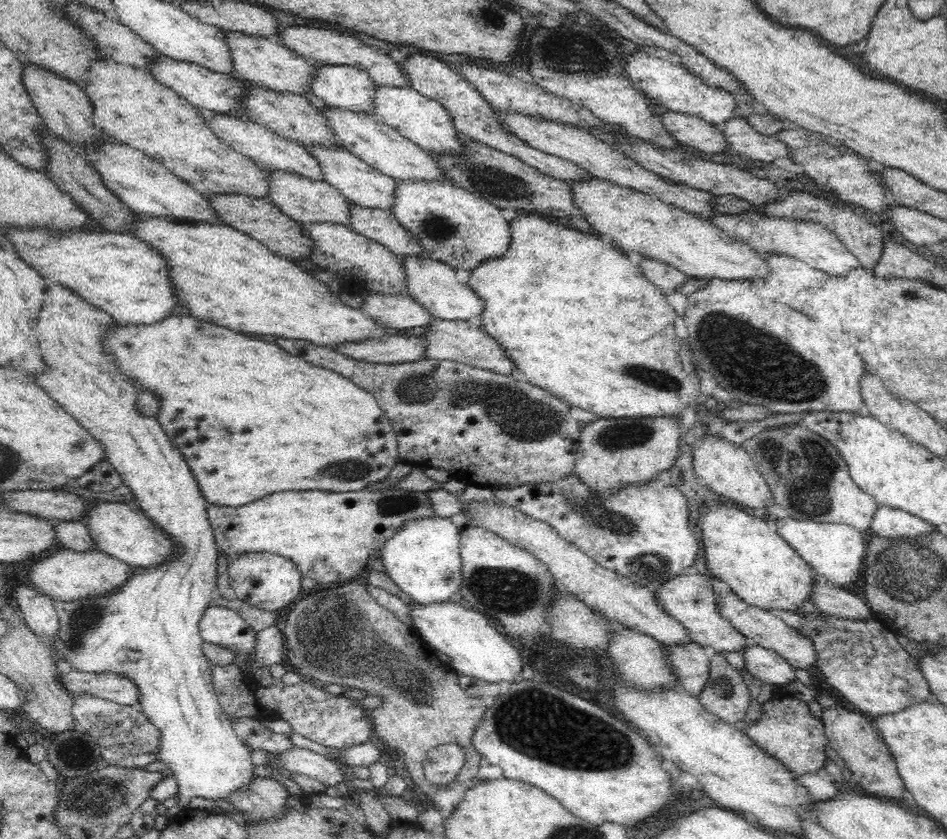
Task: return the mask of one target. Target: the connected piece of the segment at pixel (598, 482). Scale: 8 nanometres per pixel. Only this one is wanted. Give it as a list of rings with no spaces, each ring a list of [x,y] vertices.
[[[598,417],[581,429],[578,452],[576,453],[573,473],[578,479],[588,485],[598,496],[604,498],[624,485],[650,482],[658,474],[663,474],[673,466],[680,452],[680,426],[678,417],[652,417],[641,420],[630,418],[608,419]]]

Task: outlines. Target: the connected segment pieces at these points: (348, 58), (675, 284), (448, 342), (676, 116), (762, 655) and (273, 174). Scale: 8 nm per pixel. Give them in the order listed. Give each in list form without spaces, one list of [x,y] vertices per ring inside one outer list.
[[[306,25],[282,26],[279,28],[279,37],[282,45],[295,50],[304,58],[320,64],[353,66],[369,74],[372,82],[378,85],[391,87],[411,87],[400,65],[383,54],[378,47],[364,44],[360,39],[348,33],[338,32],[335,29],[316,28]]]
[[[643,256],[639,266],[640,271],[662,291],[662,294],[677,292],[688,279],[687,274],[681,273],[680,270],[646,256]]]
[[[434,318],[428,323],[428,332],[422,334],[422,339],[427,342],[424,353],[426,359],[463,362],[498,374],[510,375],[512,370],[517,370],[516,365],[513,364],[505,350],[495,340],[486,335],[484,328],[480,326],[471,328],[466,321],[445,321]]]
[[[667,111],[661,115],[661,119],[669,135],[689,146],[691,151],[702,151],[708,154],[728,151],[724,133],[700,117]]]
[[[750,645],[742,649],[745,669],[752,677],[780,687],[796,680],[796,668],[773,650]]]
[[[269,169],[269,183],[267,184],[266,199],[278,207],[284,215],[292,218],[298,223],[320,224],[328,222],[329,224],[344,224],[348,226],[350,218],[350,208],[352,203],[337,192],[333,186],[330,186],[322,179],[316,180],[306,178],[302,175],[286,173]]]

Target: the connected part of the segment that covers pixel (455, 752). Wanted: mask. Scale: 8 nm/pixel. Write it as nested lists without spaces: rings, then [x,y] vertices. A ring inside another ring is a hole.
[[[444,744],[430,749],[423,762],[425,777],[434,785],[446,786],[456,782],[455,778],[465,763],[465,752],[456,744]]]

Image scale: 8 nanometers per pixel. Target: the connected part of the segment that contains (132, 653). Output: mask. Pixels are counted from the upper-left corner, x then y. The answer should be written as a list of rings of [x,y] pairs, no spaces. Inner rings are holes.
[[[52,284],[48,286],[48,292],[44,296],[44,306],[40,310],[40,316],[38,316],[38,342],[40,342],[40,348],[42,349],[42,360],[44,361],[47,369],[40,371],[39,373],[32,374],[35,377],[35,383],[43,388],[45,392],[49,394],[76,422],[80,423],[82,428],[88,430],[88,432],[103,446],[105,450],[105,467],[110,468],[118,472],[121,477],[122,484],[128,486],[132,494],[134,494],[135,501],[139,509],[151,520],[155,526],[161,528],[168,536],[172,537],[173,544],[179,546],[175,550],[175,555],[172,558],[166,559],[163,563],[160,563],[155,567],[133,567],[132,576],[121,586],[118,587],[113,593],[107,595],[96,595],[95,597],[72,599],[71,601],[63,601],[55,599],[53,601],[59,620],[60,628],[57,630],[57,637],[51,640],[51,647],[53,648],[53,657],[55,664],[58,664],[58,668],[63,670],[75,670],[80,673],[116,673],[116,675],[124,675],[126,679],[132,679],[132,683],[138,687],[140,691],[140,702],[138,708],[141,710],[144,717],[148,717],[148,722],[151,722],[160,731],[160,750],[158,750],[158,761],[167,764],[168,770],[172,770],[173,777],[178,783],[178,796],[179,802],[174,807],[167,810],[167,818],[171,819],[173,816],[184,810],[191,798],[195,796],[201,796],[210,800],[227,800],[227,798],[236,791],[243,789],[249,785],[250,779],[253,775],[253,768],[255,764],[250,761],[250,754],[252,750],[246,747],[237,737],[234,732],[232,723],[224,715],[221,705],[219,704],[218,694],[215,692],[213,684],[211,662],[204,655],[202,651],[202,642],[199,622],[204,614],[204,611],[208,608],[208,604],[212,602],[217,596],[216,592],[216,558],[217,558],[217,546],[214,538],[212,527],[209,520],[206,517],[206,509],[209,504],[205,502],[196,479],[190,471],[190,466],[184,460],[181,452],[177,449],[175,444],[169,441],[164,430],[160,426],[160,423],[156,420],[155,416],[142,416],[136,410],[136,388],[132,386],[133,380],[127,380],[123,375],[123,372],[115,365],[113,356],[107,354],[103,350],[102,341],[104,334],[117,326],[118,322],[103,310],[96,308],[96,306],[86,302],[81,296],[62,288],[58,284]]]

